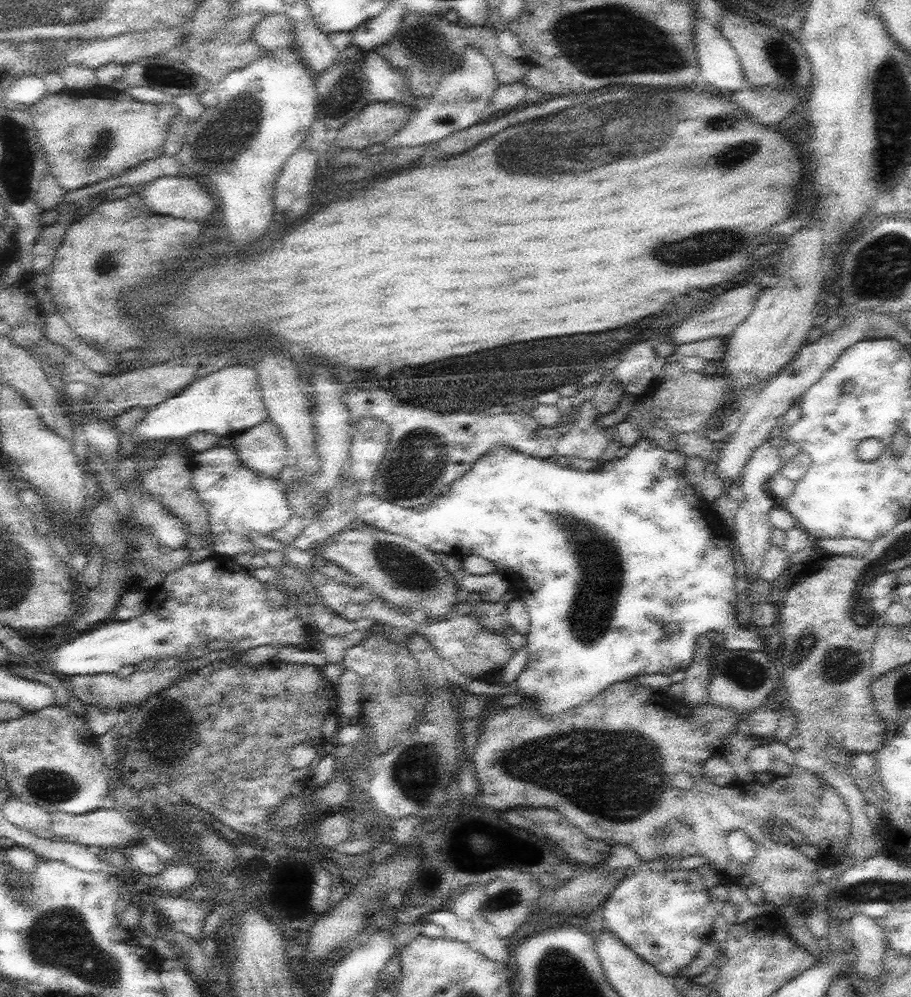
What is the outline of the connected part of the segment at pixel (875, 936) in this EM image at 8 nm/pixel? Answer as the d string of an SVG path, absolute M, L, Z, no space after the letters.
M864 913L849 918L849 929L856 946L856 972L863 979L877 979L882 972L882 960L889 947L883 923Z

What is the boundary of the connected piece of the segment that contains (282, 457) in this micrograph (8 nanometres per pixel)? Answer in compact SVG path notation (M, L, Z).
M270 417L236 436L232 444L242 464L261 475L278 479L287 465L286 439Z

